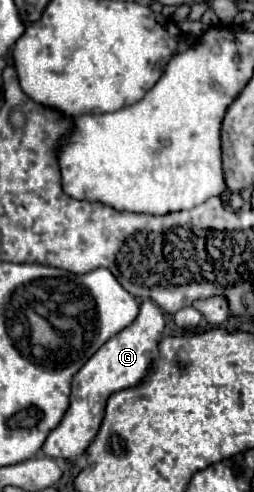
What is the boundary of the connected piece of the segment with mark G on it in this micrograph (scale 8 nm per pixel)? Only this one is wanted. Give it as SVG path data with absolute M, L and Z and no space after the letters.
M147 300L141 304L141 310L139 310L139 316L135 318L135 322L129 324L127 328L123 328L113 338L109 338L83 364L83 368L73 378L69 408L67 408L65 416L61 418L61 422L57 424L57 428L53 428L49 432L49 436L41 448L47 456L75 462L79 456L83 456L87 452L89 444L95 440L95 436L101 428L107 398L113 392L119 392L123 388L131 388L145 378L151 360L155 360L155 356L159 354L157 342L159 342L159 334L163 332L163 326L165 326L165 320L163 320L161 308L155 302Z

